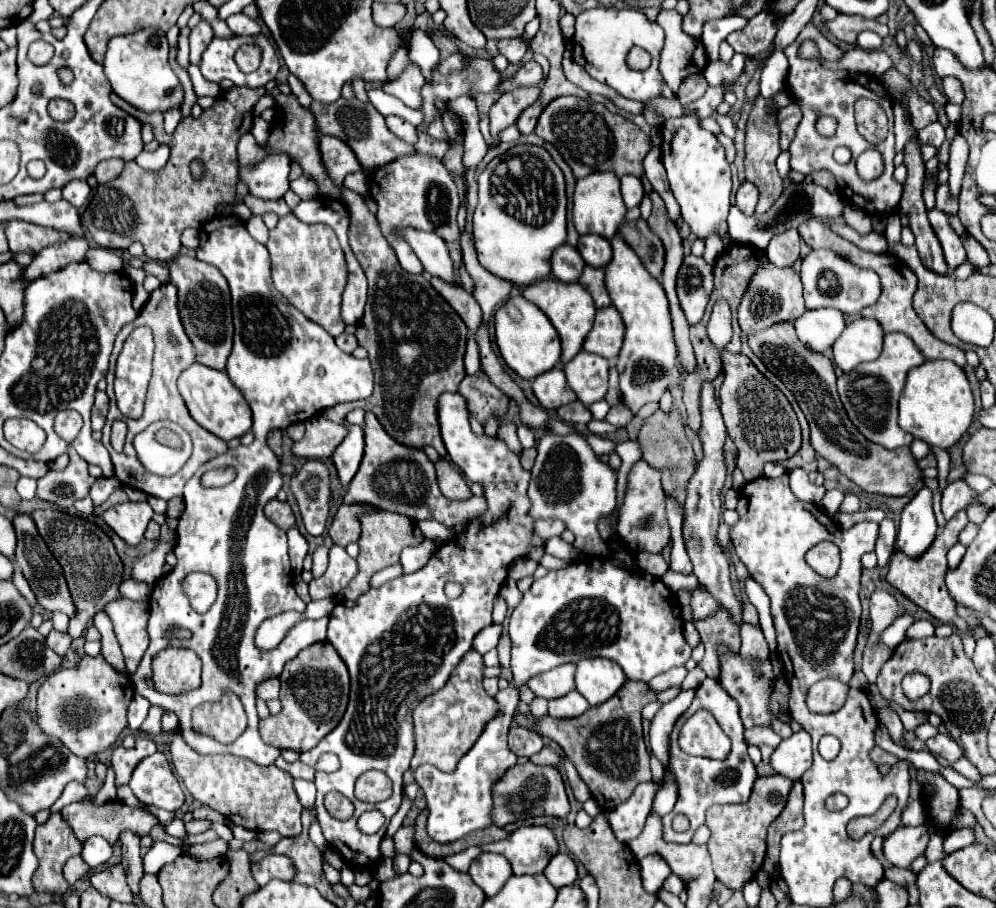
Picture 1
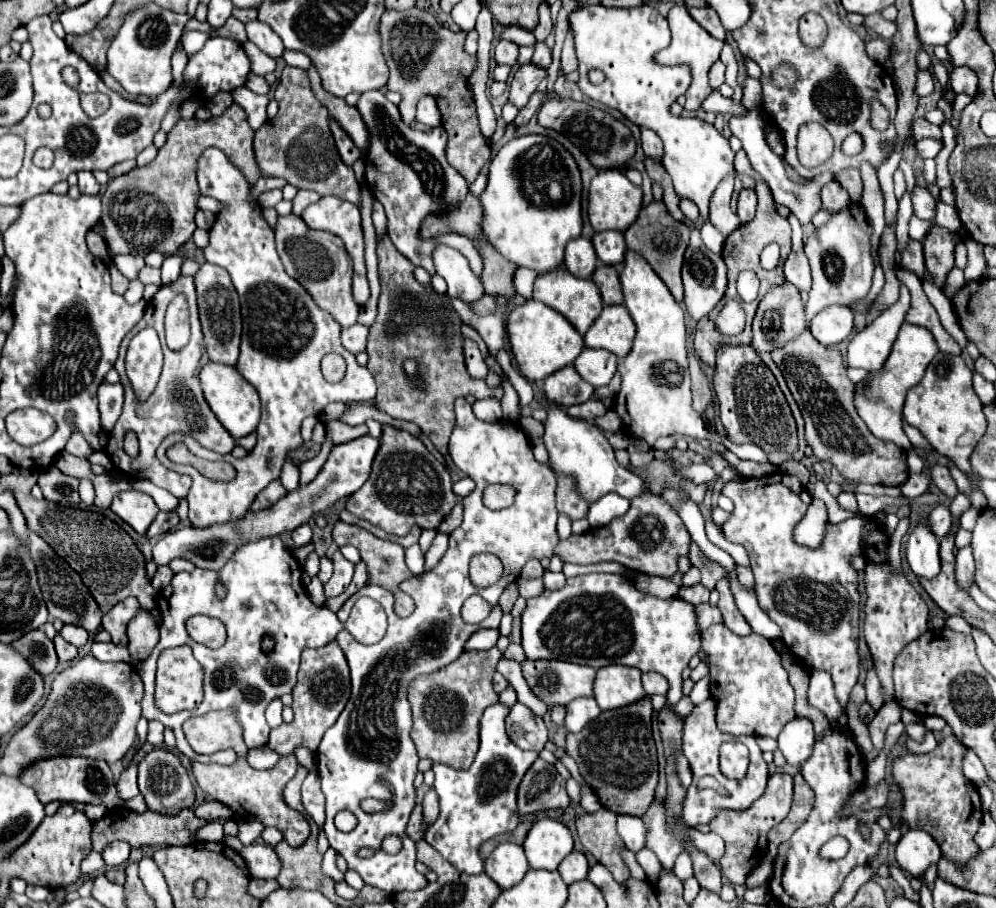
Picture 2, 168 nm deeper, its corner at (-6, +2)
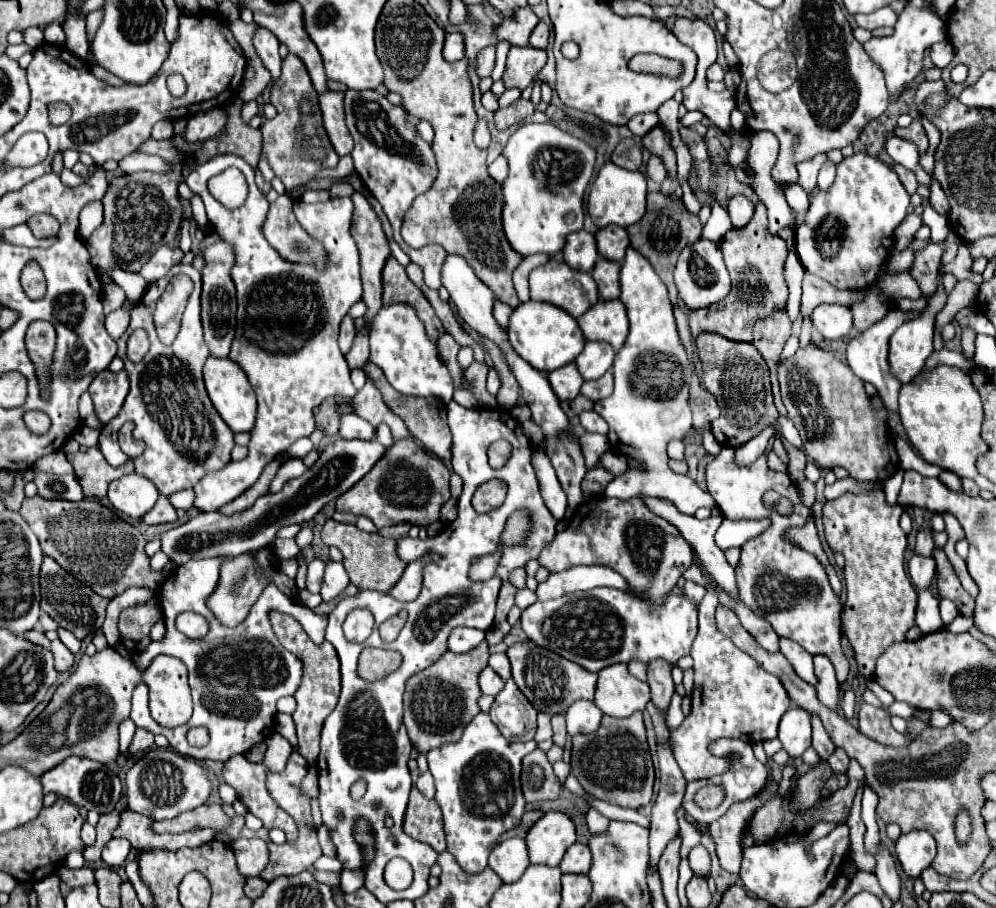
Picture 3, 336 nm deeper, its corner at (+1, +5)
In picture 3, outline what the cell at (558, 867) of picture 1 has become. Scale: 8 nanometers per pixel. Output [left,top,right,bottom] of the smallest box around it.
[560,844,592,874]

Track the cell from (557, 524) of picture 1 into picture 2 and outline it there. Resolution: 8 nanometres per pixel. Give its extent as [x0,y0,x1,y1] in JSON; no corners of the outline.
[557,477,589,521]

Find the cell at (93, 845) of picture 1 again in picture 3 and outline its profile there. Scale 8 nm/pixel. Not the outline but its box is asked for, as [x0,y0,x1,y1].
[102,838,130,868]

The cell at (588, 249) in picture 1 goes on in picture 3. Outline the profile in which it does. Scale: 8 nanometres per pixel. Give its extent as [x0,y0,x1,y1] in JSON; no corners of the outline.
[596,226,630,262]

